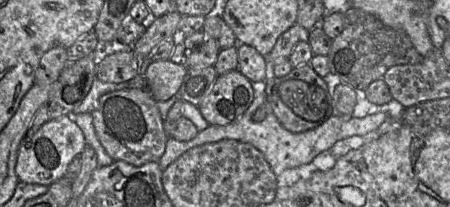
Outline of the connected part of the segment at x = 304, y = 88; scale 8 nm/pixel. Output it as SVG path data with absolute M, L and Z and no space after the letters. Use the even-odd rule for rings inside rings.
M302 64L296 68L293 68L290 73L283 77L269 77L265 79L266 82L266 89L265 89L265 94L266 94L266 103L270 105L273 114L276 116L277 120L280 122L280 124L288 131L292 133L302 133L311 129L315 129L322 125L327 119L329 119L331 116L339 116L339 114L335 115L335 106L334 102L331 96L331 83L327 83L321 76L319 76L312 66L310 64Z

